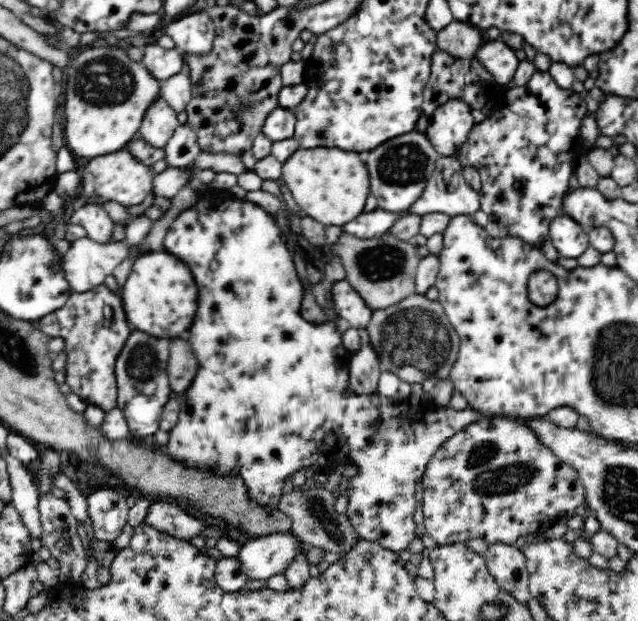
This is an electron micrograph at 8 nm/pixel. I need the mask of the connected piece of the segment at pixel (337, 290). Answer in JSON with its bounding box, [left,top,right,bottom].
[332,279,371,330]

